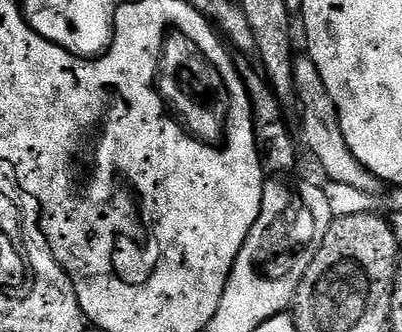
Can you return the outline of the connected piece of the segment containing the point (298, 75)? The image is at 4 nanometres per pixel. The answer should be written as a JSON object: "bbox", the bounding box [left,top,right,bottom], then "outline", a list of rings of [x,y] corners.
{"bbox":[295,55,383,194],"outline":[[[306,55],[296,56],[295,83],[297,86],[297,101],[299,105],[299,125],[303,128],[301,141],[309,152],[315,156],[315,161],[327,172],[327,181],[348,184],[366,194],[380,194],[383,183],[373,176],[369,170],[349,151],[349,143],[345,143],[345,135],[341,135],[337,107],[333,103],[333,95],[329,95],[329,87],[325,87],[325,79],[321,79],[321,71],[313,63],[313,59]]]}

